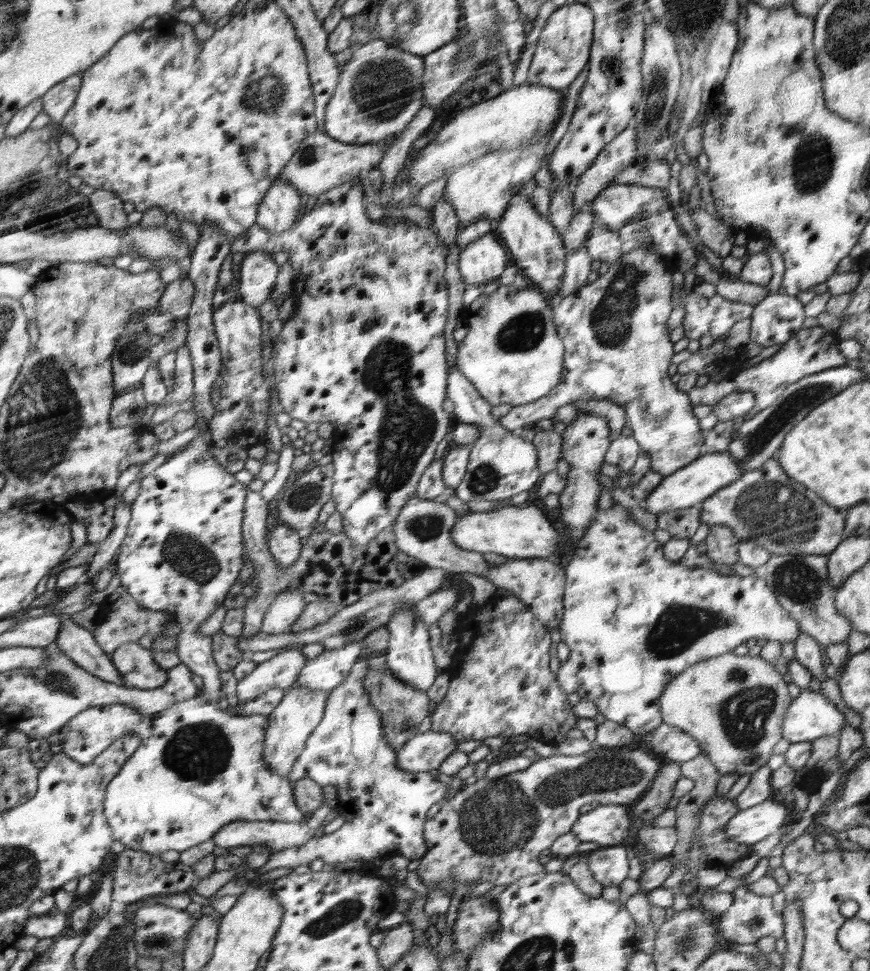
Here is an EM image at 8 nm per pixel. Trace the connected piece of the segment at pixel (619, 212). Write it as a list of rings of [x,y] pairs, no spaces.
[[[613,184],[602,190],[587,209],[594,214],[597,223],[604,224],[612,231],[619,231],[628,222],[634,220],[639,214],[640,207],[650,205],[655,198],[655,191],[652,188],[641,186],[640,184]]]

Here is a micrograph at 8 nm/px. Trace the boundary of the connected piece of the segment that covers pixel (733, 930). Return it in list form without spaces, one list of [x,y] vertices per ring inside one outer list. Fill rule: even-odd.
[[[741,884],[732,893],[732,906],[718,916],[718,935],[721,941],[738,944],[756,944],[760,938],[784,936],[783,915],[772,906],[772,897],[758,896],[748,890],[748,884]]]

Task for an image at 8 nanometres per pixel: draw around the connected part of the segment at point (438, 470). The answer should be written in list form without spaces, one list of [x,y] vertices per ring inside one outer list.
[[[443,451],[440,459],[428,466],[424,471],[423,478],[420,479],[419,490],[416,491],[416,496],[424,500],[432,500],[432,502],[440,502],[446,504],[448,498],[455,496],[455,490],[448,487],[443,479],[443,464],[446,459],[446,453]]]

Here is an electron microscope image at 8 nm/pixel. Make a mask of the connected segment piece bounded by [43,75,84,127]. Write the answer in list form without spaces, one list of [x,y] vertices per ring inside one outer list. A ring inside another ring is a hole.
[[[82,75],[72,76],[55,88],[52,88],[52,91],[43,97],[44,112],[49,113],[52,116],[53,123],[59,124],[59,127],[72,108],[76,106],[83,83],[84,78]]]

